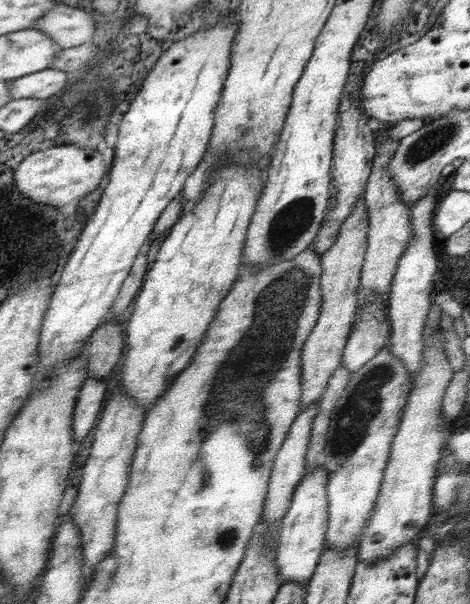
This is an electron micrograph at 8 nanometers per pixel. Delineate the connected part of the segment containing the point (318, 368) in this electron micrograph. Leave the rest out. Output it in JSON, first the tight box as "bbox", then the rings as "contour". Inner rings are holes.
{"bbox":[302,197,370,408],"contour":[[[364,197],[354,203],[354,211],[350,212],[340,226],[335,242],[321,255],[323,272],[322,308],[318,323],[303,345],[303,399],[302,408],[318,401],[327,389],[332,375],[343,363],[343,349],[350,339],[352,328],[360,308],[359,285],[362,283],[363,263],[367,253],[367,233],[370,221]]]}

